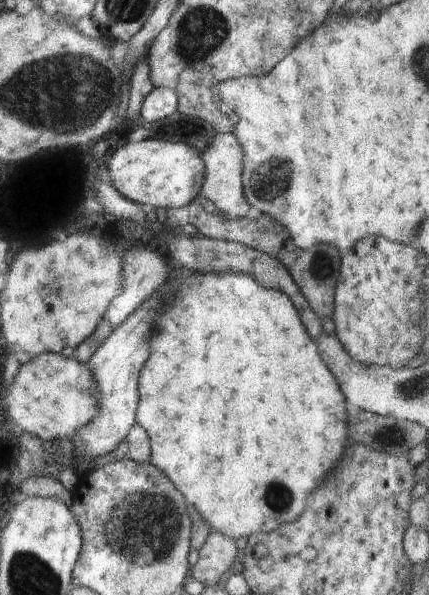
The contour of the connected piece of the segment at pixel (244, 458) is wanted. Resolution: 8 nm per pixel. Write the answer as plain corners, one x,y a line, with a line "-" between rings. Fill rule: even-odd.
173,264
166,282
173,296
169,300
163,298
165,310
159,316
158,322
153,324
149,358
138,377
140,402
136,422
151,438
151,464
157,466
185,496
185,500
199,510
199,514
211,530
237,540
249,537
252,533
265,533
273,528
277,529
277,526
281,526
283,522
291,522
305,512
309,492
315,486
319,486
323,476
335,466
337,460
341,460
341,454
344,455
349,446
349,442
345,444
347,440
345,420
348,416
344,406
346,401
337,380
321,361
317,342
307,334
287,294
261,286
253,276
247,274
201,274
198,271
181,269

